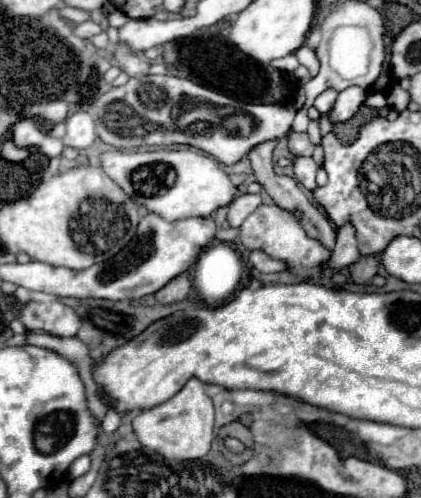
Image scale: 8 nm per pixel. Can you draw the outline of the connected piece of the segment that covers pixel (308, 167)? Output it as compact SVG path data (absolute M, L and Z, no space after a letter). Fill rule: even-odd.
M296 157L294 159L294 175L310 191L316 189L316 181L314 181L314 177L310 177L310 171L316 171L316 169L318 169L318 165L314 163L312 157Z

